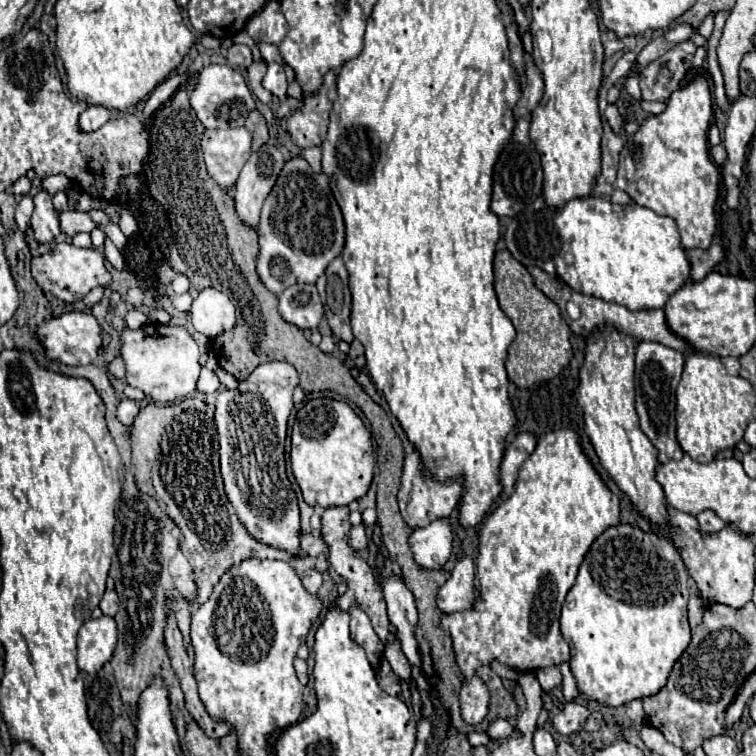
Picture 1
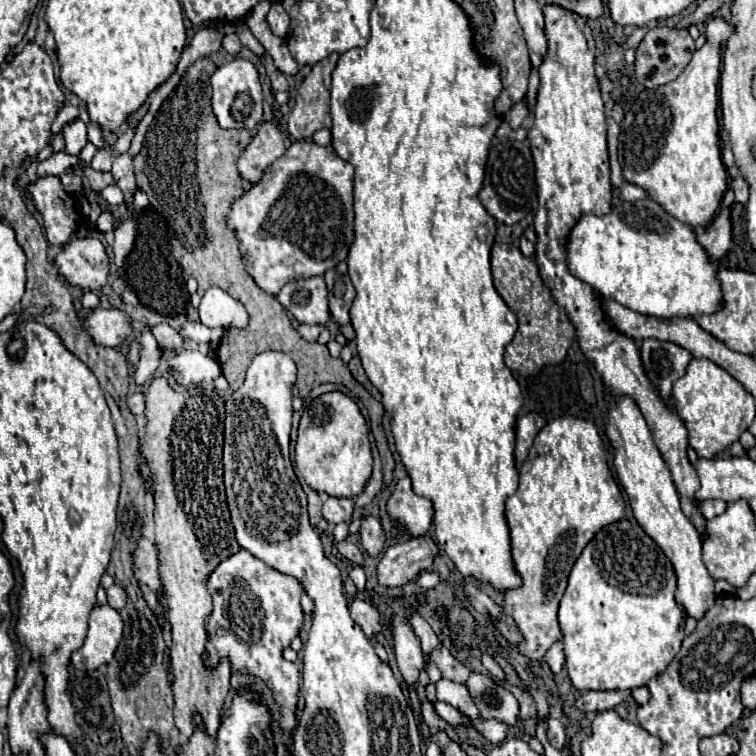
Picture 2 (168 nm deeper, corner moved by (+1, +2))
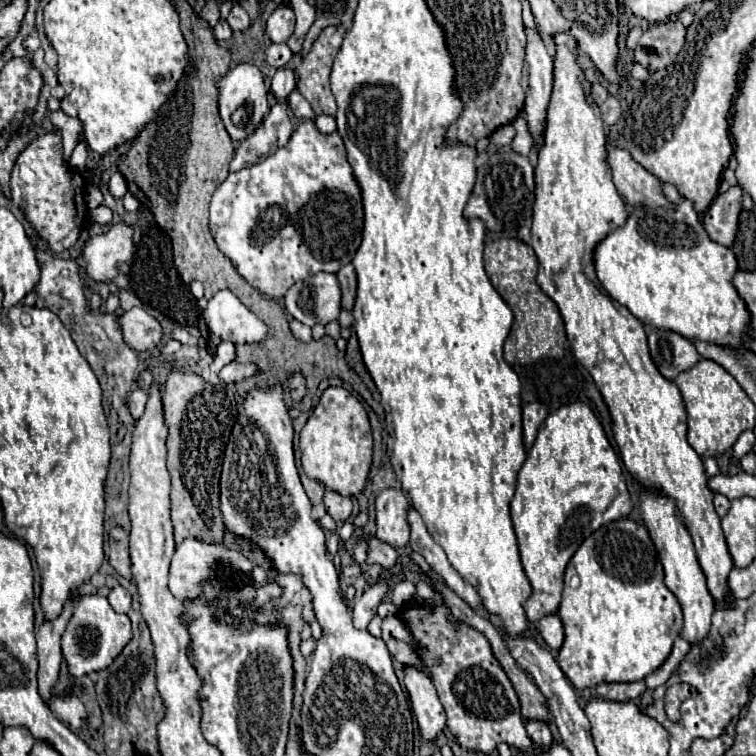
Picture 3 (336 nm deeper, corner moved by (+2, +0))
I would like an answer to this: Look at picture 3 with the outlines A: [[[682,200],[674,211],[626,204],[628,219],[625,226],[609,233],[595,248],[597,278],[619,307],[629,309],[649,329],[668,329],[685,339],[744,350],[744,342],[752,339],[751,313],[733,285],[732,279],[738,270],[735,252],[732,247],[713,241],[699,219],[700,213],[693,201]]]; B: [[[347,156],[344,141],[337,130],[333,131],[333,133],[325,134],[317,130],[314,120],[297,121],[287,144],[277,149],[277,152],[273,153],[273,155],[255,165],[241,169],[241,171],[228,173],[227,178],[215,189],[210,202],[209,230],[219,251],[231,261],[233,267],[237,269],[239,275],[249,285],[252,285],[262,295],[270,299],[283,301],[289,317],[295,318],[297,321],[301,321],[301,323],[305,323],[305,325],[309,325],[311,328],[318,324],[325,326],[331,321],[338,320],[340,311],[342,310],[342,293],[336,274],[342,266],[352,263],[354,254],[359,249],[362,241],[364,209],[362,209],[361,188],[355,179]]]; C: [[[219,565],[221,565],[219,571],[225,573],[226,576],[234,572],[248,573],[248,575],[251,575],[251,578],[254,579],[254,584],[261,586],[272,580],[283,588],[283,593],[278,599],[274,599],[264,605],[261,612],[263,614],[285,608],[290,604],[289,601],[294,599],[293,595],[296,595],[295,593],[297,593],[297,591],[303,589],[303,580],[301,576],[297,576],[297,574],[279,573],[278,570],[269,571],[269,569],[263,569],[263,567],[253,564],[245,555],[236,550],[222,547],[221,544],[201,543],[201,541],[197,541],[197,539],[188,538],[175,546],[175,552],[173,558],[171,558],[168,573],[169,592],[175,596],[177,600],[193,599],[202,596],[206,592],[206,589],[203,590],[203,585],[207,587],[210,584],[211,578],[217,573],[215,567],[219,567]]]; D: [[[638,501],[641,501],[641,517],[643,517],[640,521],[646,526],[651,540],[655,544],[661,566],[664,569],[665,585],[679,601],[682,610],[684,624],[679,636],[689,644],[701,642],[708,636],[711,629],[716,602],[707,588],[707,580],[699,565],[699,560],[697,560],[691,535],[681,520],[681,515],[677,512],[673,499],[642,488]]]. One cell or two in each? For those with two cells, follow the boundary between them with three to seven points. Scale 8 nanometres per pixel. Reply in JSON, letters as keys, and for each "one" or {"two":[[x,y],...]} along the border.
{"A":"one","B":{"two":[[335,274],[333,272],[319,271],[303,277],[286,291],[282,298],[283,300]]},"C":"one","D":"one"}

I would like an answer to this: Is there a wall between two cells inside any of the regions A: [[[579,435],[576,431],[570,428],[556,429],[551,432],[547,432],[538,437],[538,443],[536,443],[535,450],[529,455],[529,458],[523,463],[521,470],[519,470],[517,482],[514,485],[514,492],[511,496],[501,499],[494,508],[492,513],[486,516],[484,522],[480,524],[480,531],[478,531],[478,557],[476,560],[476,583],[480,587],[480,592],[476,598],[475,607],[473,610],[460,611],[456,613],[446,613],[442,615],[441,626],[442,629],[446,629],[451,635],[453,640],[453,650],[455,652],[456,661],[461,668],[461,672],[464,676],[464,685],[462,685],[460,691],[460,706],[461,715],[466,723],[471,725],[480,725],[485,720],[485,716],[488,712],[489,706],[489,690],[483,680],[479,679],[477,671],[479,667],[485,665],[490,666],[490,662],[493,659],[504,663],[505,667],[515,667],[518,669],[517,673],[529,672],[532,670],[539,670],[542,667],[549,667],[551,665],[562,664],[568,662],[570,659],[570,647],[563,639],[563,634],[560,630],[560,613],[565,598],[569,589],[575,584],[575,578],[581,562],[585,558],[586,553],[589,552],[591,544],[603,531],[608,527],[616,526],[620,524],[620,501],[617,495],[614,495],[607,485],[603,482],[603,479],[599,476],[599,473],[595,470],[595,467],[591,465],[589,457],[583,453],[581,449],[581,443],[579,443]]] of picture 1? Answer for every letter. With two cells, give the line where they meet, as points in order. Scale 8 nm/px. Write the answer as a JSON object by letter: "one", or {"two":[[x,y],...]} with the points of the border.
{"A":"one"}

